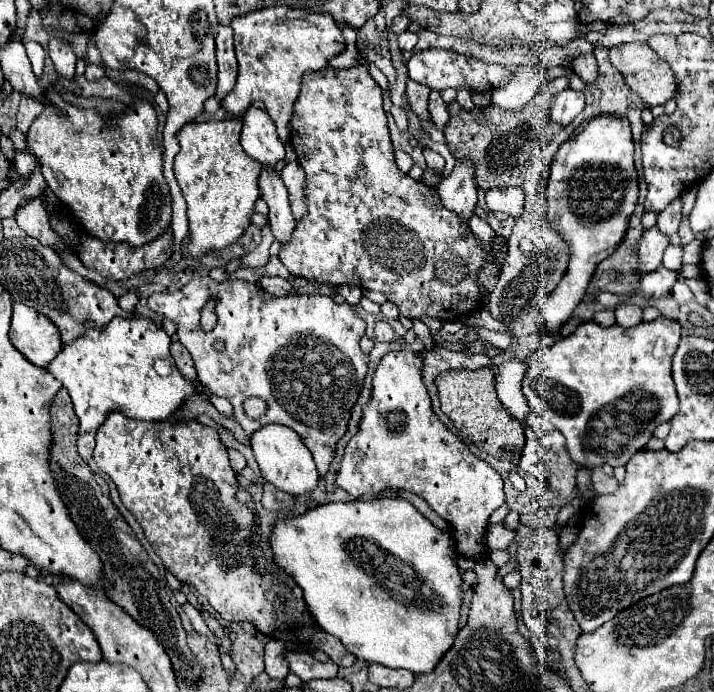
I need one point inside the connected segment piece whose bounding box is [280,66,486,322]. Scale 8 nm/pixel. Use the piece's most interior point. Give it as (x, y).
(368, 224)

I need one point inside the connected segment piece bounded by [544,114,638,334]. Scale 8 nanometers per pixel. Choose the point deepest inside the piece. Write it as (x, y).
(593, 189)

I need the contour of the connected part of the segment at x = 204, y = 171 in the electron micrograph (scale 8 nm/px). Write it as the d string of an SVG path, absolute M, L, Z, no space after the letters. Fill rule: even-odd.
M208 120L186 124L178 132L180 152L174 160L176 180L186 200L190 242L182 246L184 258L200 258L234 244L248 228L254 202L260 198L258 174L262 164L248 158L240 146L242 120Z

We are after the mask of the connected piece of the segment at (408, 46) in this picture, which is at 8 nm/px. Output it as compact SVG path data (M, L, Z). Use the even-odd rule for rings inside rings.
M402 32L402 34L398 34L398 46L400 46L400 50L412 52L416 48L416 42L418 42L418 36L414 32Z

